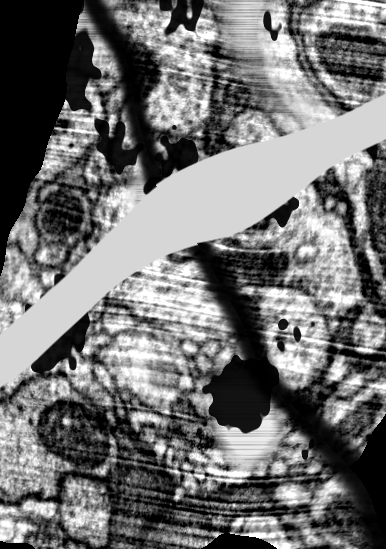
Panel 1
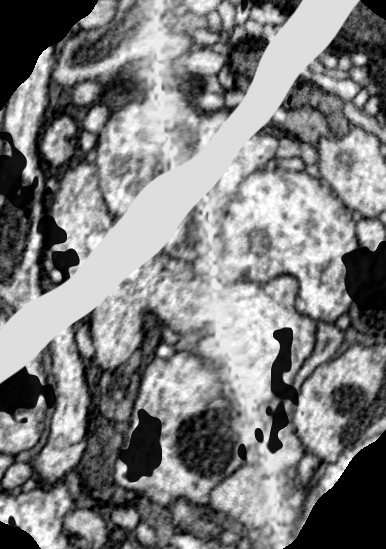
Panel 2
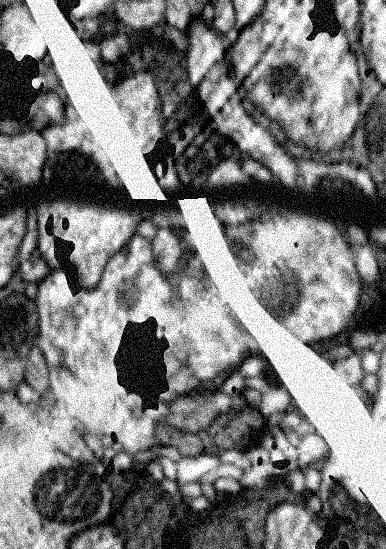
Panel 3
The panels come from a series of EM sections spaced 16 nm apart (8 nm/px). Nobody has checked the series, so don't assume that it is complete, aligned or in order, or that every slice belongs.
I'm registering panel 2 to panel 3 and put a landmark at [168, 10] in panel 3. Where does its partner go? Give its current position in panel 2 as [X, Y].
[64, 511]

